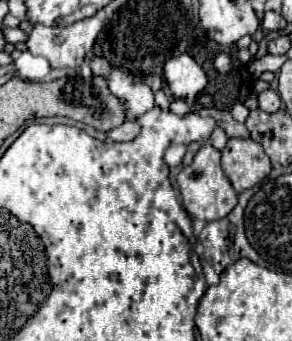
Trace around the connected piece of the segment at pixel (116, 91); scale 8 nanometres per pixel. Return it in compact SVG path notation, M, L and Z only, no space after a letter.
M123 67L111 71L109 89L113 91L113 95L127 103L127 119L137 119L155 105L153 91L141 81L135 83L133 75Z

